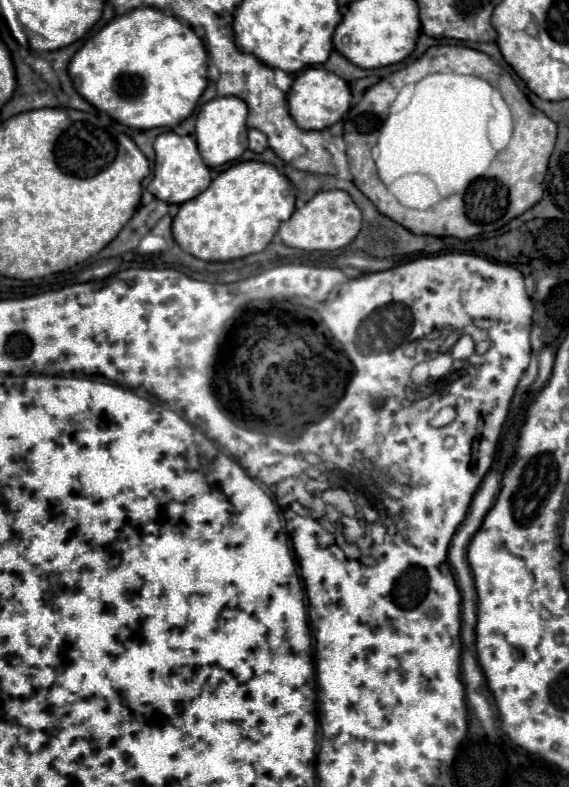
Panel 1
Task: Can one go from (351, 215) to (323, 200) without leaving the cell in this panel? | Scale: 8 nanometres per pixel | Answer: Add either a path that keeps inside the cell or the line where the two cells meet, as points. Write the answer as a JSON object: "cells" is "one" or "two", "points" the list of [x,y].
{"cells":"one","points":[[336,206]]}

